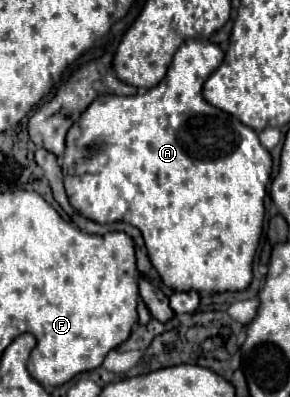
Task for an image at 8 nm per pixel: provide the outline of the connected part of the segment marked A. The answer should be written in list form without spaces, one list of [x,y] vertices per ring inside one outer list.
[[[188,39],[174,53],[174,59],[172,59],[162,83],[148,89],[144,95],[122,95],[122,97],[98,95],[98,99],[92,101],[92,105],[80,115],[80,119],[74,123],[74,127],[70,127],[70,131],[66,135],[66,151],[64,151],[64,159],[62,159],[62,171],[64,171],[64,187],[68,193],[70,205],[76,211],[80,211],[84,217],[88,217],[96,223],[126,221],[126,223],[138,227],[142,231],[144,241],[146,241],[148,257],[150,257],[154,269],[158,271],[162,283],[174,291],[190,291],[190,289],[214,291],[214,293],[216,291],[244,291],[252,281],[252,261],[254,261],[254,255],[256,255],[256,249],[260,243],[260,235],[262,235],[264,195],[266,195],[266,185],[268,185],[270,173],[272,173],[272,155],[268,153],[268,149],[262,147],[258,133],[252,127],[244,125],[242,121],[238,121],[238,125],[236,125],[234,115],[210,105],[202,97],[202,85],[212,75],[212,71],[216,71],[220,67],[222,59],[224,59],[224,53],[216,43],[204,41],[204,39]]]

